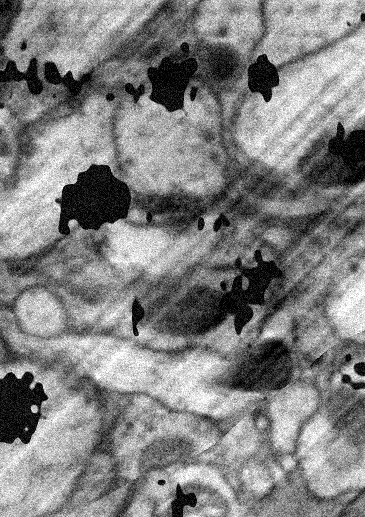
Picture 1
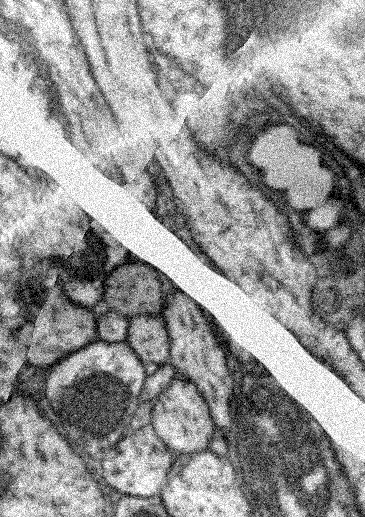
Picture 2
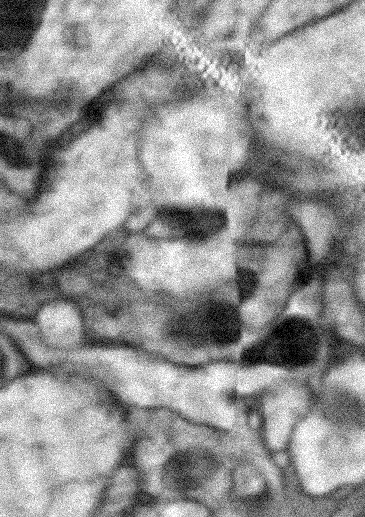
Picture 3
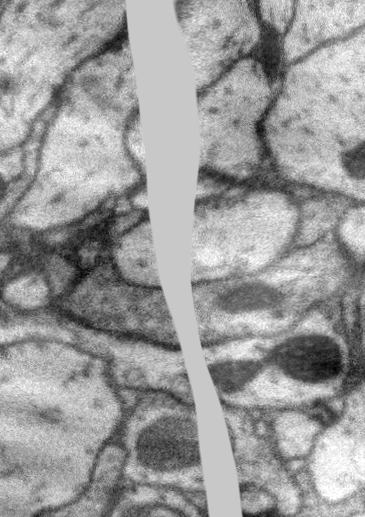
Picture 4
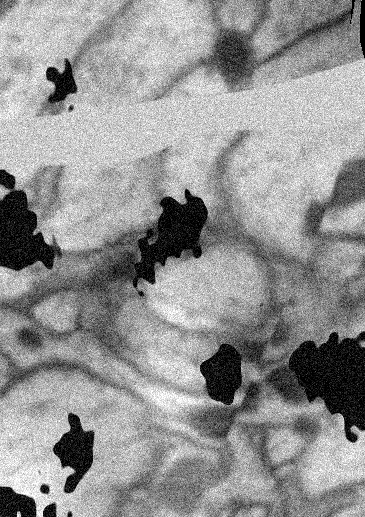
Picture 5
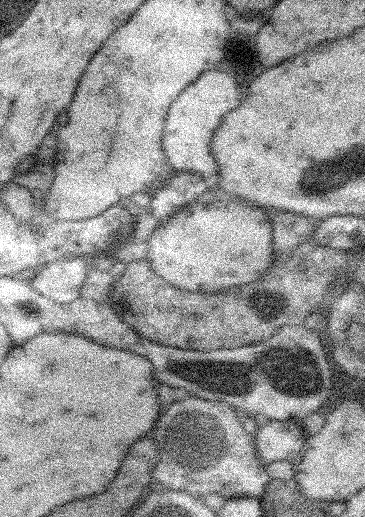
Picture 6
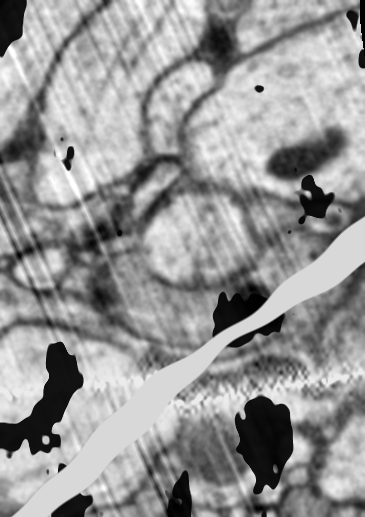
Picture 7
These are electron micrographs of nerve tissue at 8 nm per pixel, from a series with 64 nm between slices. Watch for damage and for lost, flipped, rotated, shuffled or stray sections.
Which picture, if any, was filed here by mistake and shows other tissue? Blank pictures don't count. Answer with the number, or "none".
2

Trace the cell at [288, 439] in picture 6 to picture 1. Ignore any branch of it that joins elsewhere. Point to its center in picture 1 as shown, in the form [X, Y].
[287, 407]

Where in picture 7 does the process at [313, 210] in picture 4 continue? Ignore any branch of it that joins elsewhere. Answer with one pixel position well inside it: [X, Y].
[269, 215]

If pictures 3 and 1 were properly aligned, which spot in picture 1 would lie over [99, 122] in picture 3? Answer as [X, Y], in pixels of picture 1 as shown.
[78, 108]

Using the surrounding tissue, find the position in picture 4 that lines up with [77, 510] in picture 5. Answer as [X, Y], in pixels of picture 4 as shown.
[67, 470]

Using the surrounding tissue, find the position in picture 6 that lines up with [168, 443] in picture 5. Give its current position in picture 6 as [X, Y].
[166, 397]

